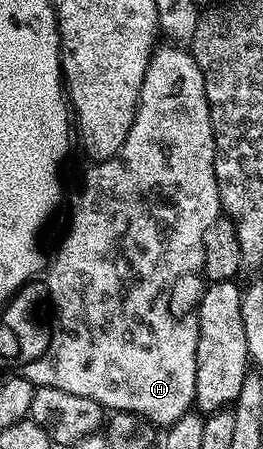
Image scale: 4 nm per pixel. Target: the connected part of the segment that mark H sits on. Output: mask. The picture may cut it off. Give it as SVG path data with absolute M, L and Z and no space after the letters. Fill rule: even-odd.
M167 43L171 45L158 44L153 50L153 54L149 56L147 63L147 71L143 75L143 87L141 94L137 100L137 114L131 123L131 131L127 135L127 139L123 143L123 147L115 157L110 157L108 161L99 161L90 164L89 170L85 173L85 182L81 185L81 190L77 193L77 202L73 205L73 218L69 221L69 234L61 241L61 246L57 249L57 254L53 257L53 262L48 262L47 273L49 269L49 285L47 284L47 301L51 306L51 332L47 337L45 350L34 357L33 360L24 362L20 366L20 376L26 377L34 387L55 387L59 391L71 391L71 395L83 395L83 399L95 399L95 403L99 403L102 407L109 411L120 411L122 413L137 413L140 417L146 417L158 427L168 427L174 425L183 414L190 412L194 408L195 402L195 371L197 370L197 340L199 339L199 327L197 326L197 308L201 302L201 294L205 292L207 285L203 280L205 272L205 264L203 263L203 235L207 231L207 227L211 227L211 223L215 223L215 219L222 216L223 210L221 200L219 199L219 187L215 179L215 139L213 138L213 124L211 123L211 115L209 114L209 104L207 103L207 91L205 90L205 80L203 79L203 71L199 71L199 63L193 57L192 52L188 48L182 47L177 43Z

